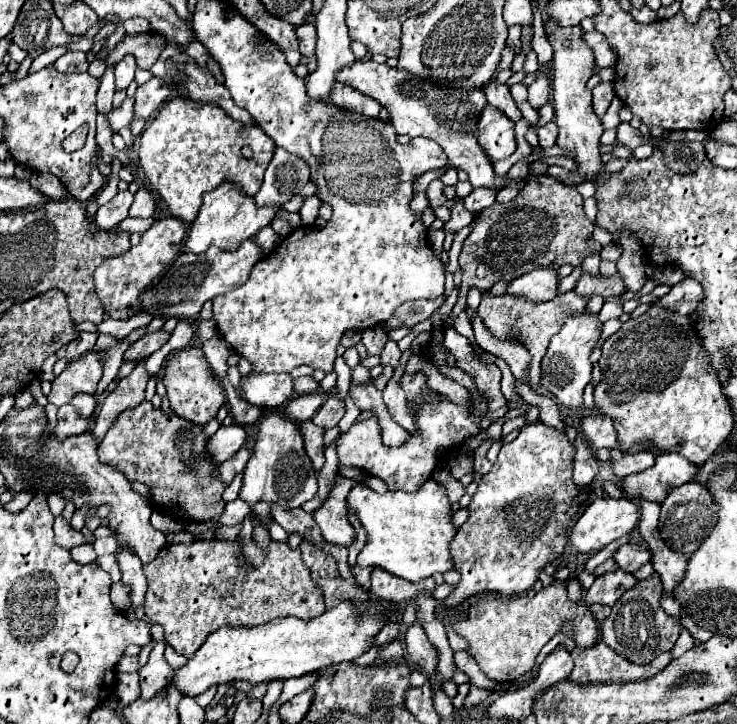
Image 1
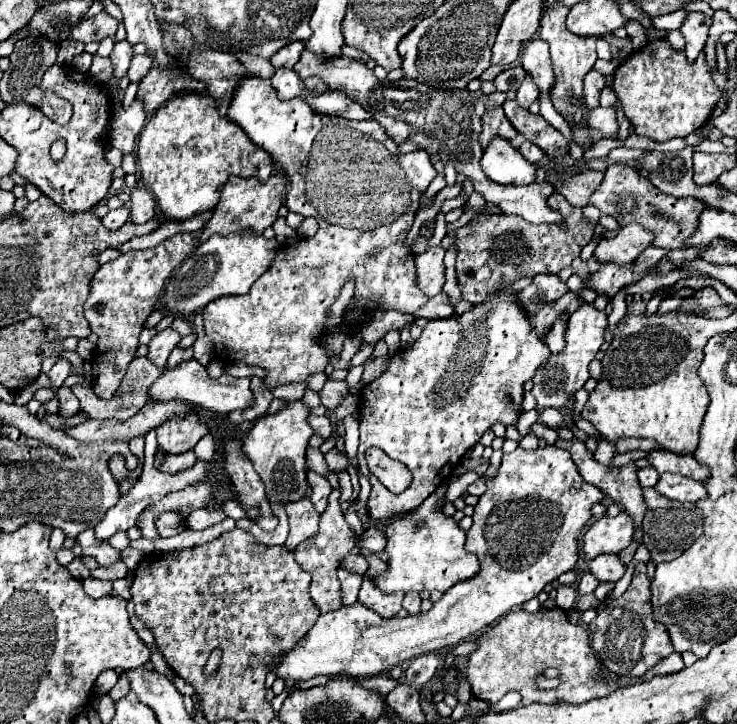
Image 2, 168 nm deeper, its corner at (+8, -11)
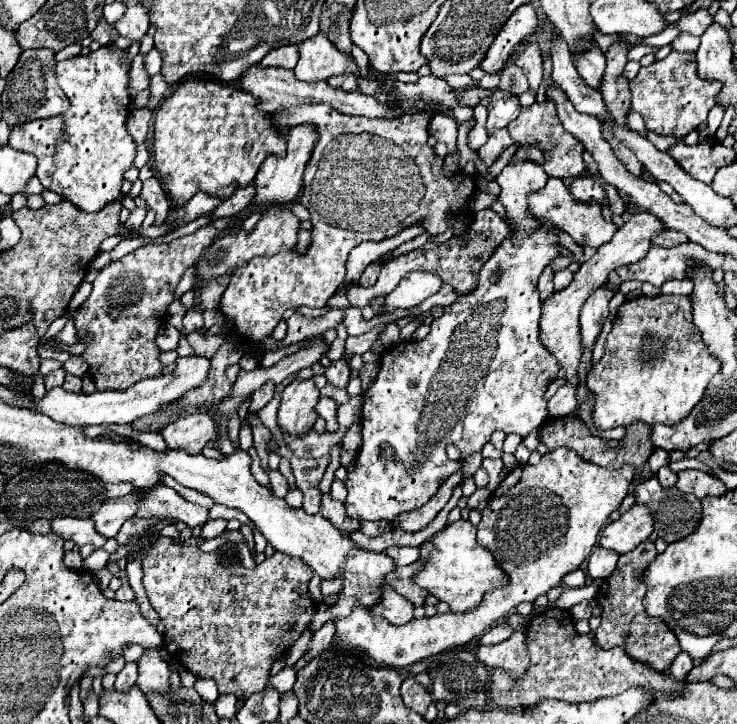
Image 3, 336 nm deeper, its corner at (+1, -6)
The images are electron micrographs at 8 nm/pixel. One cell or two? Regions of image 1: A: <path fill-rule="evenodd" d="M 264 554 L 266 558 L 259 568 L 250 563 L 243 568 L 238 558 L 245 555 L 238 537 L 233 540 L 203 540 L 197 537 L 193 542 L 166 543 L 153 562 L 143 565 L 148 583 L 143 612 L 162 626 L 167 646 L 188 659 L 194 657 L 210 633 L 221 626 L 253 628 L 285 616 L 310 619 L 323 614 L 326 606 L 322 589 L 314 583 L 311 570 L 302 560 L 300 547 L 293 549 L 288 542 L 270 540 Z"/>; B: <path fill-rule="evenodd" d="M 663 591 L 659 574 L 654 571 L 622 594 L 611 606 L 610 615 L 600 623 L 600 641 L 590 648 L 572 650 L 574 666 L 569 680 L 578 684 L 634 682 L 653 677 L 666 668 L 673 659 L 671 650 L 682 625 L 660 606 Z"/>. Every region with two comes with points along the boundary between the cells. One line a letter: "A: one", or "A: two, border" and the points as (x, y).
A: one
B: two, border (600, 640), (615, 653), (637, 664), (649, 662), (660, 653), (670, 651)

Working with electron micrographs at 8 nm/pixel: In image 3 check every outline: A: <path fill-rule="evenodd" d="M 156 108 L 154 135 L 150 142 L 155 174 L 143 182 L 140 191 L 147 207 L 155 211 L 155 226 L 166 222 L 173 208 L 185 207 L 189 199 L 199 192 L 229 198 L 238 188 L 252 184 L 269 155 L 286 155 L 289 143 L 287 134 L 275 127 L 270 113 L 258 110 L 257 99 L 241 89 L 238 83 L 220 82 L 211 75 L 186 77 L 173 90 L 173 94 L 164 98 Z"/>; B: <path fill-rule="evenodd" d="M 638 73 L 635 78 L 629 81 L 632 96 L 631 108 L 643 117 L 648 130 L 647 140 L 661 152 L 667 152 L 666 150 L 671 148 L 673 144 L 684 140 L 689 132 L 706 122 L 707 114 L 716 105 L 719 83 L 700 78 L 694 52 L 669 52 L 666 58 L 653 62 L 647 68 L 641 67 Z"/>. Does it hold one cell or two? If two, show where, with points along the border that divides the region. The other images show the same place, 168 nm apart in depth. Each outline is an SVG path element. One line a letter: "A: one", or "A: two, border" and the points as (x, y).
A: two, border (155, 173), (165, 190), (173, 207)
B: two, border (648, 131), (650, 129), (660, 135), (674, 135), (680, 140)

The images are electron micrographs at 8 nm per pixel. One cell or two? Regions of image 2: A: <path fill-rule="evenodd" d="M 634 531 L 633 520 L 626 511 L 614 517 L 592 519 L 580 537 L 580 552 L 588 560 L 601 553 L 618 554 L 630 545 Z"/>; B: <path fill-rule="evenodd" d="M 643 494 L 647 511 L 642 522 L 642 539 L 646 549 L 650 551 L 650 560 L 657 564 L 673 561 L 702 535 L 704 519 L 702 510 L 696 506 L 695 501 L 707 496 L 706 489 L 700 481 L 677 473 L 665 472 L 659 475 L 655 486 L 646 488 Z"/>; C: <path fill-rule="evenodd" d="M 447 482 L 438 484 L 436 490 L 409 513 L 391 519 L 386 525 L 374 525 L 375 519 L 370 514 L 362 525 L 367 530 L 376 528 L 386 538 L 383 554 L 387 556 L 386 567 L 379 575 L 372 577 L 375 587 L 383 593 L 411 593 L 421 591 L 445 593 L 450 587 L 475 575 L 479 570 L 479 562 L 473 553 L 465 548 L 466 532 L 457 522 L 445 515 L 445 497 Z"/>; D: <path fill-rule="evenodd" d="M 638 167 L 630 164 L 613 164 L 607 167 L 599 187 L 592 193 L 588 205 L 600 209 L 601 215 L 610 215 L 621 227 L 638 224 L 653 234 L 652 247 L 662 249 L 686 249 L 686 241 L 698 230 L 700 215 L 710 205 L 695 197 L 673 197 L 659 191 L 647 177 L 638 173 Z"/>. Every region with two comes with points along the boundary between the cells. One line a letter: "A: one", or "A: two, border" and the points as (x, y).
A: one
B: two, border (652, 488), (668, 498), (694, 503)
C: one
D: one

